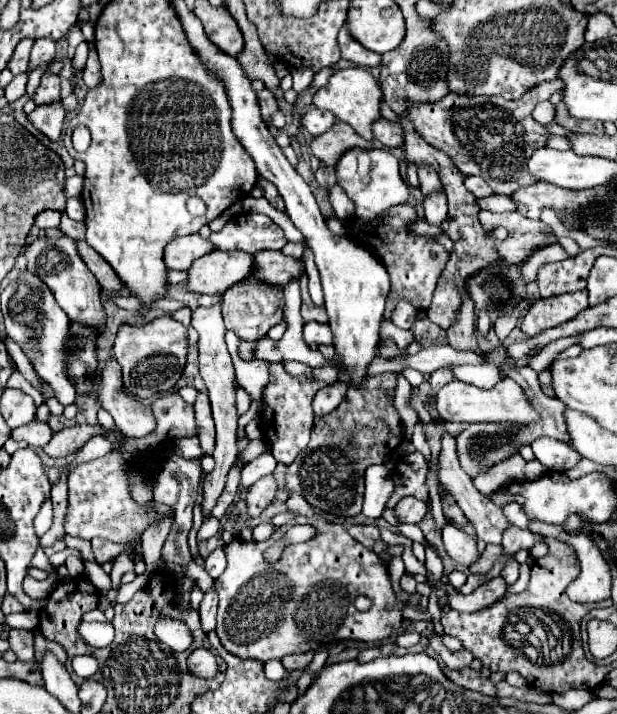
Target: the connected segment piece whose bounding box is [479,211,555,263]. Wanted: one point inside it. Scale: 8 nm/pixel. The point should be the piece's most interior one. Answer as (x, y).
(523, 234)

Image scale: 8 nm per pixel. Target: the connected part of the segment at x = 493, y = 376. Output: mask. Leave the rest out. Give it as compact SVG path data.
M483 363L483 365L453 365L451 367L453 377L457 381L481 387L481 389L491 389L497 385L501 379L499 369L493 363Z

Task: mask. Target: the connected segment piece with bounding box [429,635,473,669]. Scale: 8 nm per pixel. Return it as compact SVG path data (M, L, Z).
M429 635L429 641L431 641L433 651L443 659L443 663L445 663L449 669L461 669L461 667L465 667L465 665L469 665L469 663L473 661L473 655L467 653L467 649L449 651L449 649L441 643L441 637Z

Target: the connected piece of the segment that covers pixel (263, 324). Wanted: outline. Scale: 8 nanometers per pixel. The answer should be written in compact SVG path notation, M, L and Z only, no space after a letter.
M243 281L225 291L222 302L223 319L226 329L235 331L245 341L257 341L267 335L267 331L283 319L283 293L261 281Z

